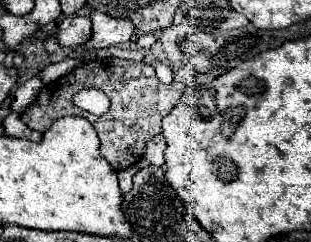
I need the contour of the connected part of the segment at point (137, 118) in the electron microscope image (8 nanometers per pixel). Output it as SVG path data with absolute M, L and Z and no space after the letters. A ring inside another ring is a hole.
M118 58L94 60L74 68L70 74L62 76L60 80L46 84L40 90L38 98L22 112L22 120L32 130L46 132L62 116L84 116L92 122L92 126L98 132L100 154L110 162L114 170L124 170L140 160L144 144L154 134L160 132L160 120L178 104L182 88L194 86L194 72L190 72L190 68L172 68L172 72L174 72L174 82L166 86L158 82L154 68L144 62L118 60ZM86 88L98 88L110 98L110 110L106 114L94 116L72 104L74 94Z

